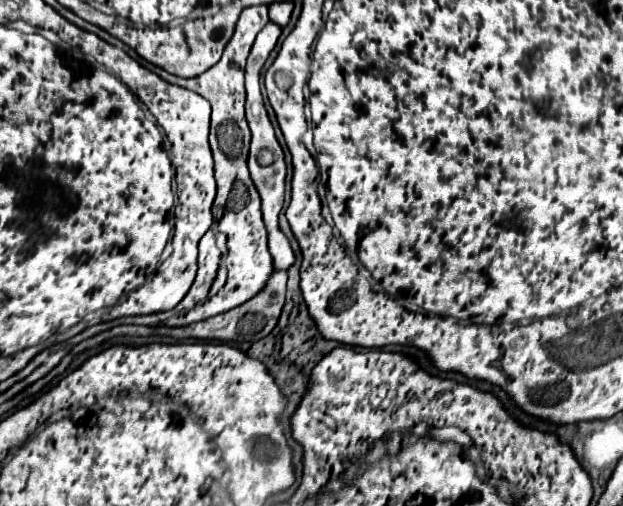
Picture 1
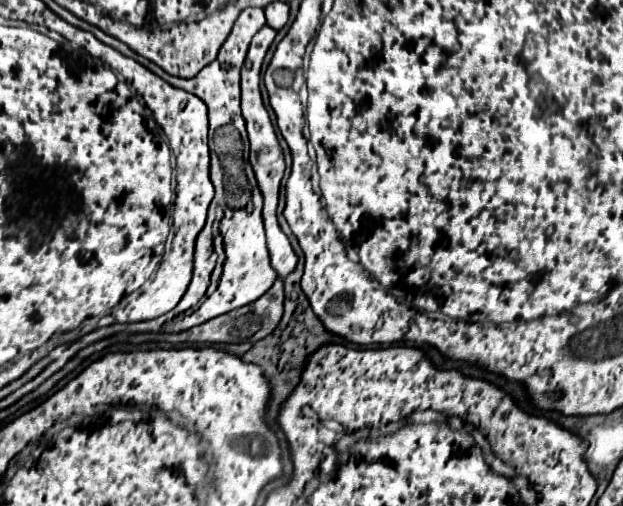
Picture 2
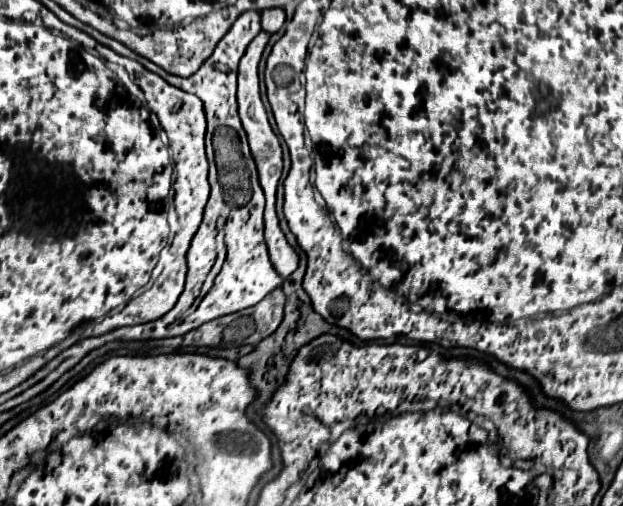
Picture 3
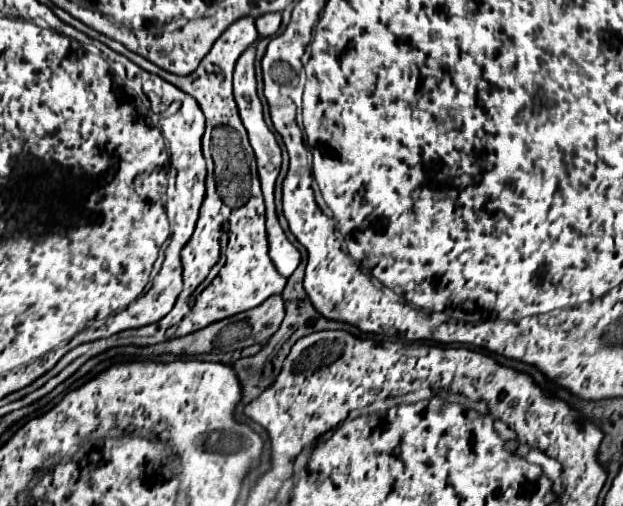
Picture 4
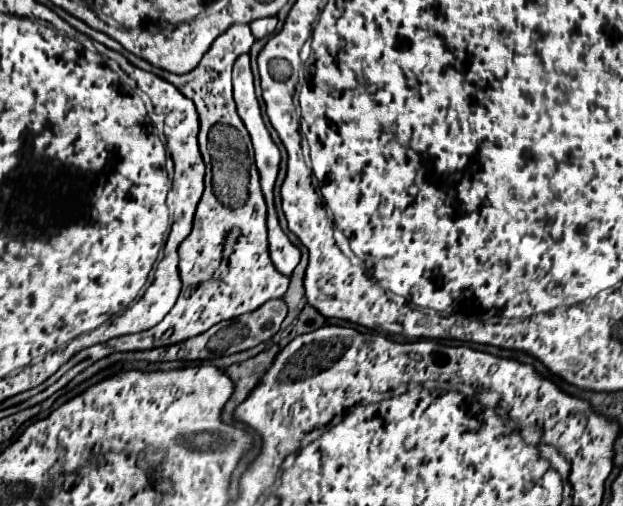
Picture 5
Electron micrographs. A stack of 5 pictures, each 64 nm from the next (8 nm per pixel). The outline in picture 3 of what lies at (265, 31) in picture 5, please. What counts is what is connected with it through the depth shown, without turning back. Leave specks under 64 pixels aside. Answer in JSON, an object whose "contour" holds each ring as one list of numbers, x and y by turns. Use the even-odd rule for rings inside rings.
{"contour":[[266,8,266,10,262,10,262,30,270,32,270,34,278,32,282,28,284,20,286,20,284,8]]}

